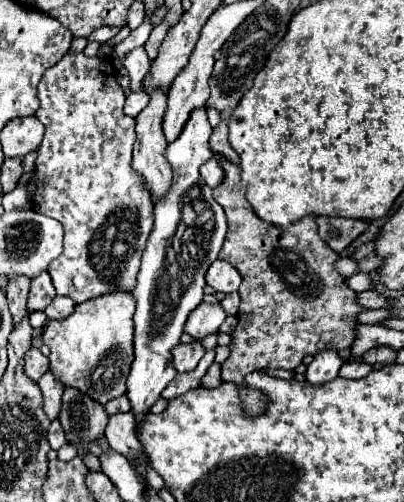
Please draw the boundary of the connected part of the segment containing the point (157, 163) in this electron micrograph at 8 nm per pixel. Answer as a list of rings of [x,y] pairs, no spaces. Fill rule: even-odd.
[[[144,89],[142,91],[150,97],[150,103],[146,109],[142,109],[136,117],[136,143],[134,143],[134,161],[132,167],[144,177],[150,193],[152,193],[152,201],[156,201],[160,195],[164,195],[164,191],[168,191],[168,183],[172,179],[172,171],[168,167],[168,161],[164,157],[164,147],[166,147],[166,137],[162,131],[162,115],[166,111],[166,93],[160,89]]]

